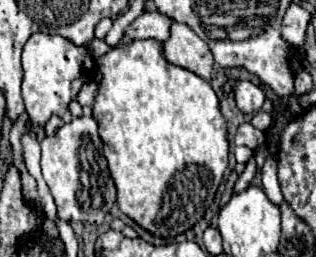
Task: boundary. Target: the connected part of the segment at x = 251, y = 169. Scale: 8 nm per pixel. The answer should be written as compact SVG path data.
M257 148L253 150L253 156L251 156L251 160L247 162L245 172L239 176L239 180L237 180L237 184L235 184L235 192L241 192L241 190L245 190L245 188L251 184L253 174L255 174L255 170L257 170L257 164L255 164L255 154L257 154Z

